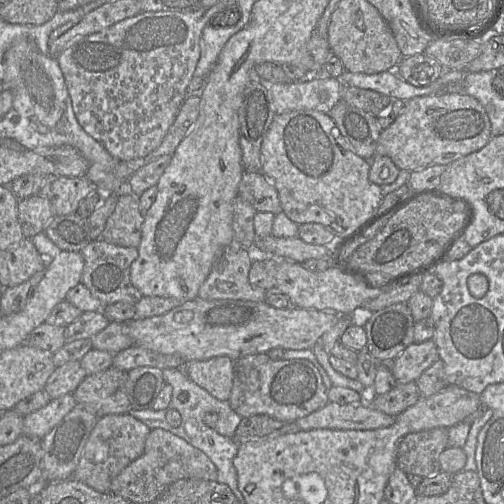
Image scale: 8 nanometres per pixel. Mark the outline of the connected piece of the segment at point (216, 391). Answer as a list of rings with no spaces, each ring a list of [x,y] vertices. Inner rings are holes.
[[[218,356],[203,361],[186,362],[182,369],[210,395],[220,401],[228,401],[233,387],[234,363],[227,356]]]

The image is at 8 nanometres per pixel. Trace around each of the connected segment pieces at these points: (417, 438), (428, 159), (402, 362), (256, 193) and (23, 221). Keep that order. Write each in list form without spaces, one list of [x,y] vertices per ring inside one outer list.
[[[439,427],[407,434],[397,448],[397,467],[422,478],[441,471],[439,457],[447,448],[448,428]]]
[[[439,93],[406,101],[400,115],[387,129],[382,130],[376,155],[389,157],[399,169],[416,171],[431,165],[448,165],[482,149],[491,138],[489,118],[478,100],[465,93]]]
[[[432,339],[412,343],[395,359],[391,373],[398,383],[413,382],[439,358]]]
[[[244,170],[238,195],[249,202],[257,212],[271,212],[277,215],[283,211],[275,186],[262,172]]]
[[[41,195],[19,199],[18,215],[23,236],[27,238],[43,232],[54,217],[50,202]]]

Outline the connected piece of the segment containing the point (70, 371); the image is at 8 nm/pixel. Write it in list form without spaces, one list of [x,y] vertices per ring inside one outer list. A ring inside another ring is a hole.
[[[70,361],[55,368],[48,378],[44,390],[51,400],[65,394],[73,394],[86,376],[79,361]]]

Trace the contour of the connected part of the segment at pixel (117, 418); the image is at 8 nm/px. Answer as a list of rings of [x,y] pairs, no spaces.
[[[109,414],[99,417],[72,478],[100,493],[111,493],[111,481],[143,454],[150,431],[151,429],[143,422],[129,414]]]

